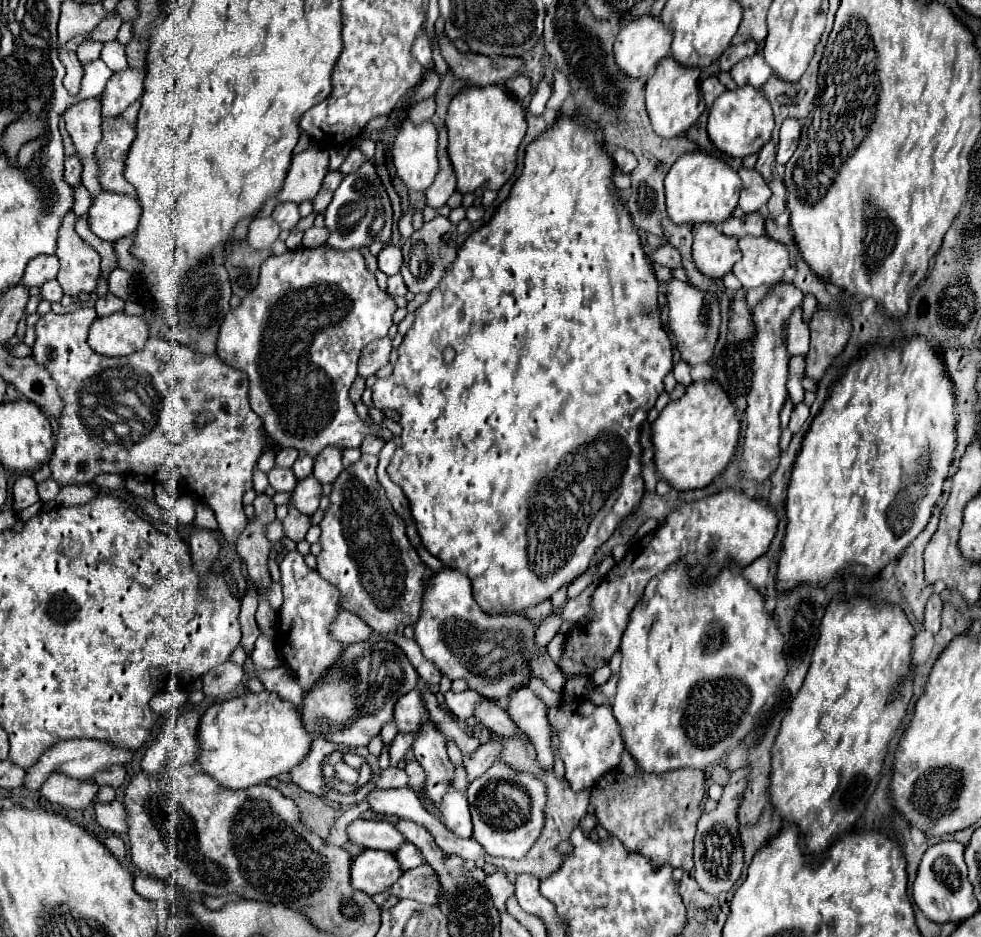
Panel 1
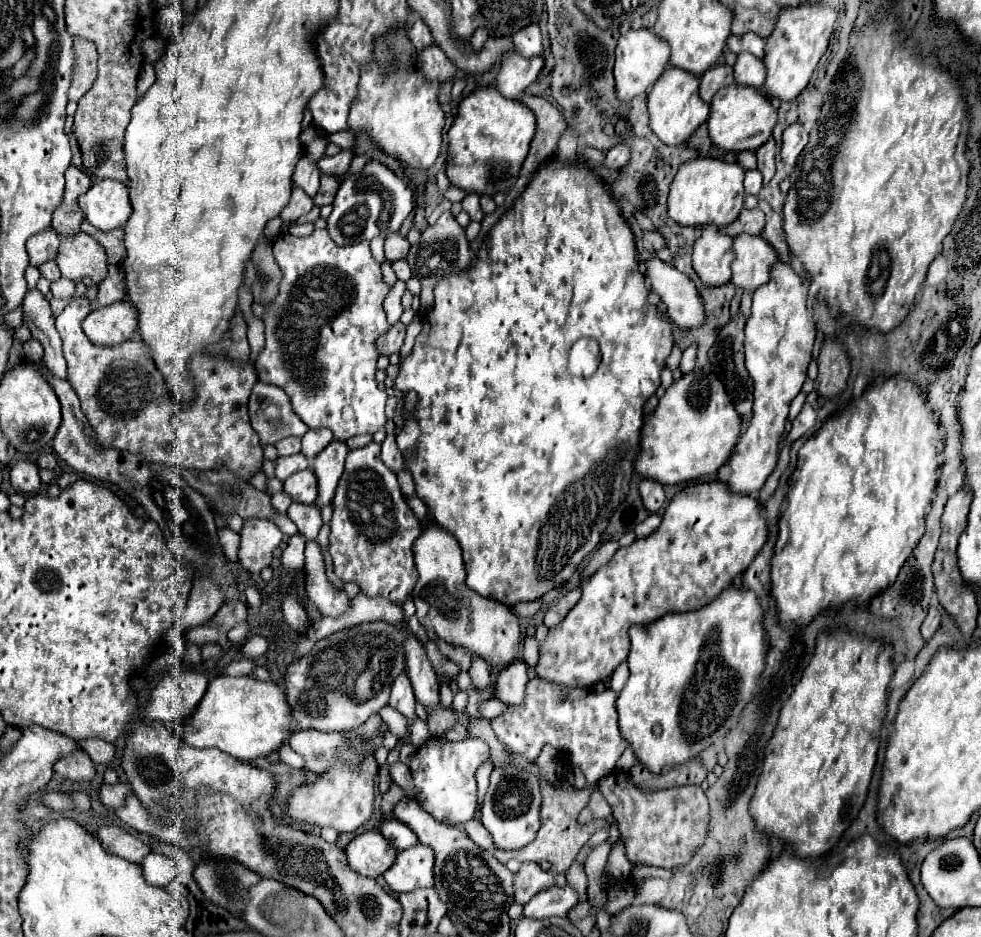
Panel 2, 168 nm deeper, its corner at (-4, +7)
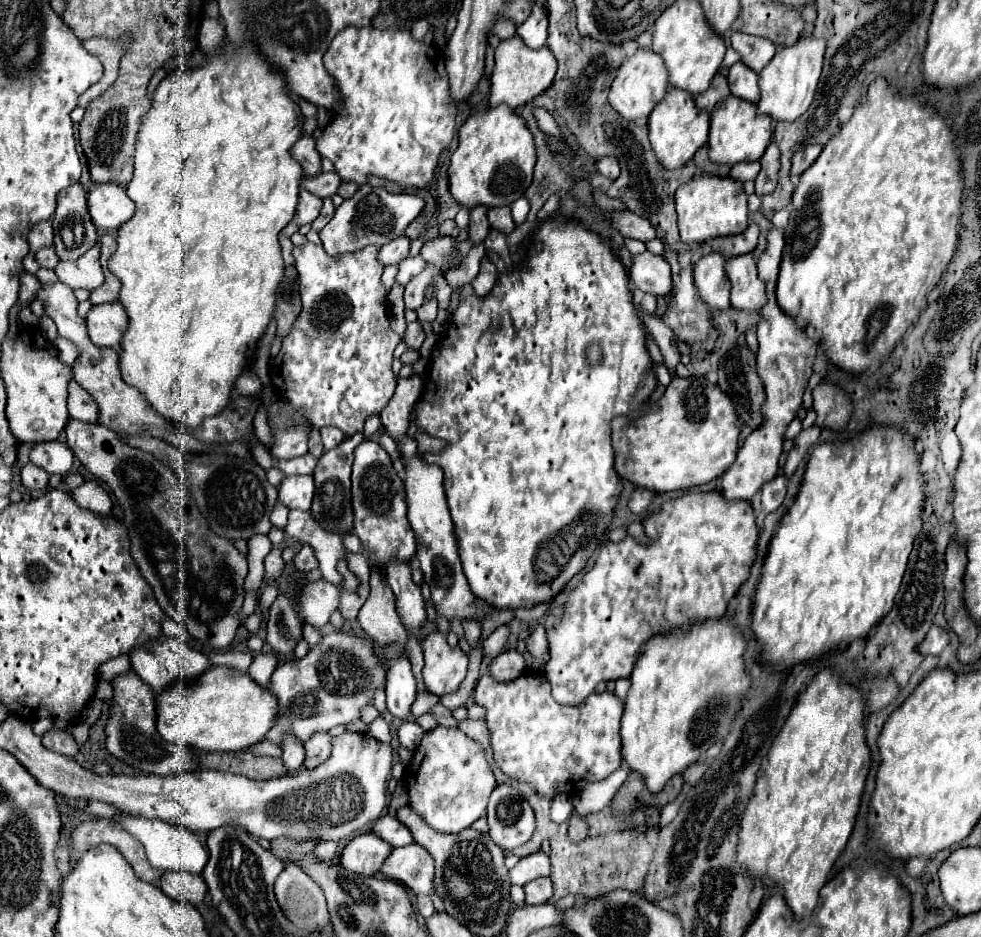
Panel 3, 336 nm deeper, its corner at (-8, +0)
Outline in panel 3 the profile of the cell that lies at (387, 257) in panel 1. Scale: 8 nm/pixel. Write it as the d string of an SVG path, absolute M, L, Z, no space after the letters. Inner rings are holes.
M400 235L398 239L392 239L390 243L380 247L378 261L382 265L398 265L402 259L408 257L408 251L410 251L410 239L406 235Z

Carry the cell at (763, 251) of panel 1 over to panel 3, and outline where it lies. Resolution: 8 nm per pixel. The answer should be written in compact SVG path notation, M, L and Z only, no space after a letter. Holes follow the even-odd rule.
M752 253L730 257L726 261L726 275L732 285L732 307L742 311L760 311L766 303L764 283L758 279L756 261Z

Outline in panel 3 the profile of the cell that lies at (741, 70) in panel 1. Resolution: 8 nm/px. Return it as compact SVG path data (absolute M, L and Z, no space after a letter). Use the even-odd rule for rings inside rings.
M738 61L738 63L734 63L730 67L728 83L730 83L730 91L736 97L742 97L742 99L746 99L750 103L758 103L758 99L760 99L758 75L750 67L746 67L742 61Z

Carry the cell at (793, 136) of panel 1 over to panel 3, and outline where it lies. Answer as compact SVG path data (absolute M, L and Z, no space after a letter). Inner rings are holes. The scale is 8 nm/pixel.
M806 145L802 151L798 151L792 159L792 175L800 177L822 153L822 145Z

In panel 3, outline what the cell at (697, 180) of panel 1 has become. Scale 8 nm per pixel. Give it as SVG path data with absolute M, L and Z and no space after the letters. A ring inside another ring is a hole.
M710 175L694 177L690 183L682 185L676 191L674 199L676 199L680 239L684 243L704 243L714 237L738 235L750 223L748 197L742 191L742 183L730 177L710 177Z

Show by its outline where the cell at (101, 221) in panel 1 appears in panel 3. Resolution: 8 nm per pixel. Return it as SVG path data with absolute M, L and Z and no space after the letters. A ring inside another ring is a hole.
M102 183L88 191L88 211L98 229L114 231L134 215L134 201L120 185Z

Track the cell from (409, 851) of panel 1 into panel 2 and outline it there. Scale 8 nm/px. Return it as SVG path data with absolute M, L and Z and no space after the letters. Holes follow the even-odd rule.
M386 820L382 826L380 826L380 834L392 842L398 850L406 850L406 848L412 848L414 844L418 844L418 836L414 836L414 832L402 824L400 820Z

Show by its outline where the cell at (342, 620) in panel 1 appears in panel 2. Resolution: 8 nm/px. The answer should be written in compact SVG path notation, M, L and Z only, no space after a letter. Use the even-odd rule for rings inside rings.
M308 540L304 556L306 556L306 564L304 564L306 592L310 600L322 612L322 616L330 616L330 618L344 616L350 610L350 600L346 592L342 592L340 588L328 582L324 574L324 560L322 560L318 542Z

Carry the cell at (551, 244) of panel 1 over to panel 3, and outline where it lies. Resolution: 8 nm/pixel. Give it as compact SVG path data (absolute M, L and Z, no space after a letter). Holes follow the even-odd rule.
M554 215L552 221L544 221L540 231L536 233L534 247L528 253L528 259L510 273L504 273L494 289L486 297L472 295L454 311L450 325L442 333L440 353L432 357L432 371L424 387L424 399L414 405L416 425L426 429L430 437L438 437L446 441L446 447L440 453L426 453L424 459L442 467L448 507L454 523L454 533L458 539L458 553L464 567L464 575L470 583L470 589L476 597L486 601L496 609L516 609L526 607L532 609L540 603L552 601L564 585L584 569L586 561L600 547L604 531L612 523L614 505L618 503L622 483L618 473L614 471L614 449L612 449L612 417L628 415L636 417L644 409L650 393L656 387L652 359L646 349L646 329L638 317L638 311L632 303L632 293L628 289L628 275L622 263L614 257L610 245L600 239L598 233L588 231L580 223L558 221ZM498 319L500 325L492 327L492 321ZM596 345L602 349L602 363L588 365L586 349Z

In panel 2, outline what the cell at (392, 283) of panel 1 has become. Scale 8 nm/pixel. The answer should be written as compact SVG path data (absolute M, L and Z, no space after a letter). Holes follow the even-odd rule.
M396 260L394 264L392 264L392 270L396 272L396 278L398 280L410 280L410 276L412 276L412 272L410 272L410 266L408 266L408 262L406 260Z

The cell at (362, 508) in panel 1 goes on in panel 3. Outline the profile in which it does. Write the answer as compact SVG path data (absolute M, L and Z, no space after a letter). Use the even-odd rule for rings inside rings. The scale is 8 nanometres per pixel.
M362 441L354 451L352 467L352 505L354 505L354 535L374 551L376 565L384 565L388 557L398 555L408 563L416 553L416 537L406 517L404 483L394 471L392 459L376 441Z

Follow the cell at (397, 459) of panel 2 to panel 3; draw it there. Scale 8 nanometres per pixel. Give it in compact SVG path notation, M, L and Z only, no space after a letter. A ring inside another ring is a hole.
M418 375L408 379L398 379L396 391L390 397L390 403L386 403L388 407L380 415L382 425L396 441L408 431L408 417L416 401L422 397L422 385L424 381Z

